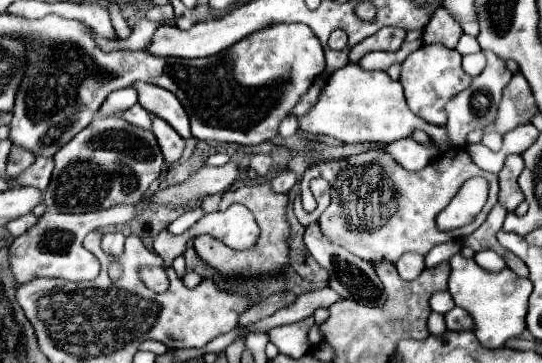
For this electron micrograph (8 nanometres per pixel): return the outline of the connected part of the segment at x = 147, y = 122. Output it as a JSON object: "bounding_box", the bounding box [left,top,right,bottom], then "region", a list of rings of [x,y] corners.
{"bounding_box":[117,104,151,130],"region":[[[139,104],[131,106],[131,108],[125,110],[125,112],[119,112],[117,116],[123,118],[123,120],[127,120],[129,124],[133,124],[133,126],[137,126],[137,128],[151,130],[151,118],[149,118],[149,112],[147,112],[143,106],[139,106]]]}

